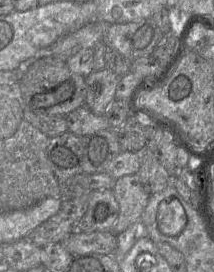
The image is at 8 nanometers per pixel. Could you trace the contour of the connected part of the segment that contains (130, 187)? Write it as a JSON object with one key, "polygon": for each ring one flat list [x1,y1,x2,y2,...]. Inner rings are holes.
{"polygon":[[137,174,117,179,112,190,119,204,119,216,108,231,119,235,141,220,151,194,144,189]]}

